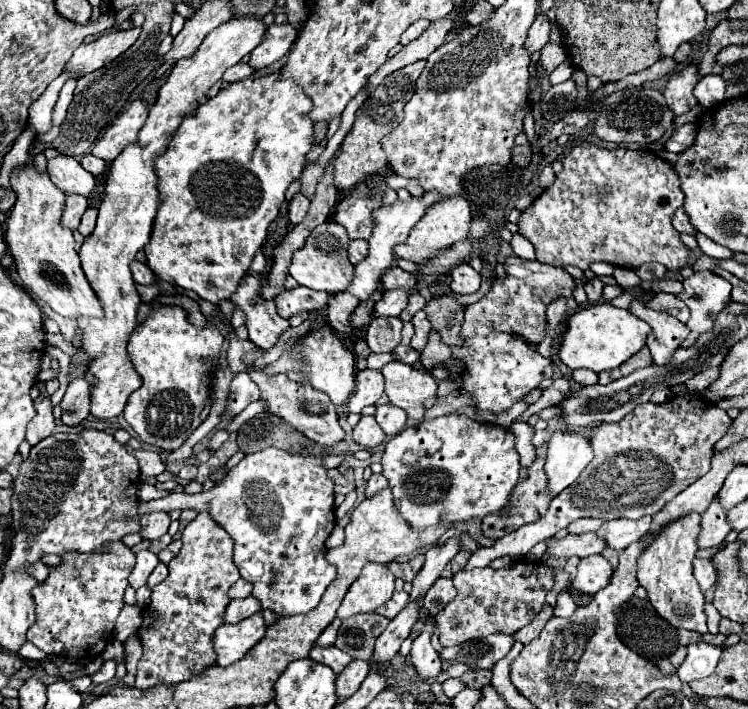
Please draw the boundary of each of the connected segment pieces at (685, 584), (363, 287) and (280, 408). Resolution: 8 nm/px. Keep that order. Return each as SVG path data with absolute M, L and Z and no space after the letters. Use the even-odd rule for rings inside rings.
M690 512L690 516L682 516L666 526L662 526L660 532L650 534L650 538L642 538L644 550L638 558L638 582L648 590L648 600L652 602L654 610L668 620L674 628L686 628L686 630L696 630L696 632L708 632L706 628L706 614L704 614L704 594L700 592L700 586L692 574L692 560L696 556L696 536L700 532L700 514Z
M426 192L422 198L410 198L408 202L396 200L394 204L386 208L378 208L378 212L374 212L374 232L368 240L370 242L368 256L354 266L354 280L346 292L350 292L352 296L358 296L358 300L368 300L378 290L384 270L388 270L394 262L394 246L406 240L410 230L420 222L420 216L426 212L426 208L430 208L438 200L442 200L438 192Z
M248 370L250 378L260 386L262 390L262 400L268 402L270 412L278 414L282 420L286 420L290 426L294 426L296 430L304 432L310 440L322 444L322 446L334 446L338 442L344 440L346 432L340 428L338 424L338 414L334 404L330 404L328 396L324 392L312 390L310 384L298 384L288 380L286 376L266 376L262 370Z

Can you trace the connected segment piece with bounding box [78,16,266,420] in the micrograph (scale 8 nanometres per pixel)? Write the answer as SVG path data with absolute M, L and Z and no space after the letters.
M232 18L226 24L212 30L200 48L190 56L174 64L168 80L158 92L156 104L150 108L150 114L138 134L138 142L126 146L120 156L112 162L110 174L106 180L106 196L100 204L96 230L84 240L80 248L82 270L104 304L104 318L80 318L78 326L82 328L82 348L92 356L86 378L92 382L92 406L90 414L98 420L112 420L124 412L128 396L142 386L142 378L130 364L126 354L128 334L136 326L136 310L140 306L140 294L136 282L132 280L130 262L136 252L150 242L152 226L156 212L160 208L158 176L154 160L166 152L172 134L180 122L194 114L200 106L200 98L206 96L210 86L218 82L226 68L238 64L246 54L250 54L264 38L266 26L256 18Z

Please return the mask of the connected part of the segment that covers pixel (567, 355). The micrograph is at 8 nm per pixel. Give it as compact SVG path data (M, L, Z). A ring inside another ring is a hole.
M608 302L594 304L588 308L582 308L570 316L568 330L566 330L562 346L560 346L560 360L572 370L588 368L588 370L594 370L600 374L604 370L618 368L630 356L640 352L646 346L648 334L650 334L650 326L644 320L636 318L630 310L616 308Z

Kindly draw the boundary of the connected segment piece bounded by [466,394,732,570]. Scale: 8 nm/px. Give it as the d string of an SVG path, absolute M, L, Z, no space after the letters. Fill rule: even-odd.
M684 394L672 396L664 404L640 404L620 422L594 426L590 430L594 460L578 476L574 486L568 486L562 494L558 494L538 522L526 524L516 532L498 538L494 546L474 552L466 570L488 566L502 556L526 556L534 544L554 536L578 518L616 520L642 518L646 514L654 516L678 492L710 470L714 444L726 434L730 422L732 420L724 410L712 402L704 402L700 394Z

